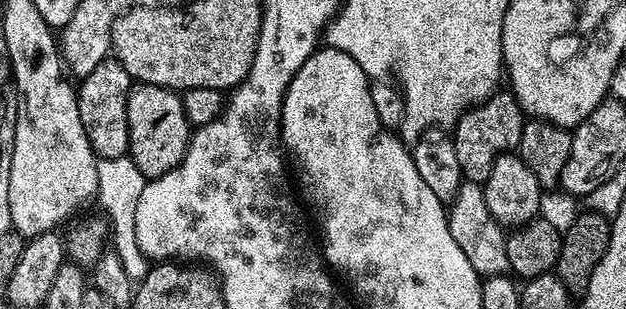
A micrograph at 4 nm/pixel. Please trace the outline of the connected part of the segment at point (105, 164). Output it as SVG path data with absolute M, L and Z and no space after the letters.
M128 155L98 159L97 169L98 189L95 199L96 202L101 202L101 207L105 210L104 216L111 228L112 250L119 257L119 261L123 261L123 273L127 273L129 279L134 281L145 279L151 263L139 249L139 243L135 241L135 205L139 205L139 193L143 193L146 177L139 173L135 161Z

